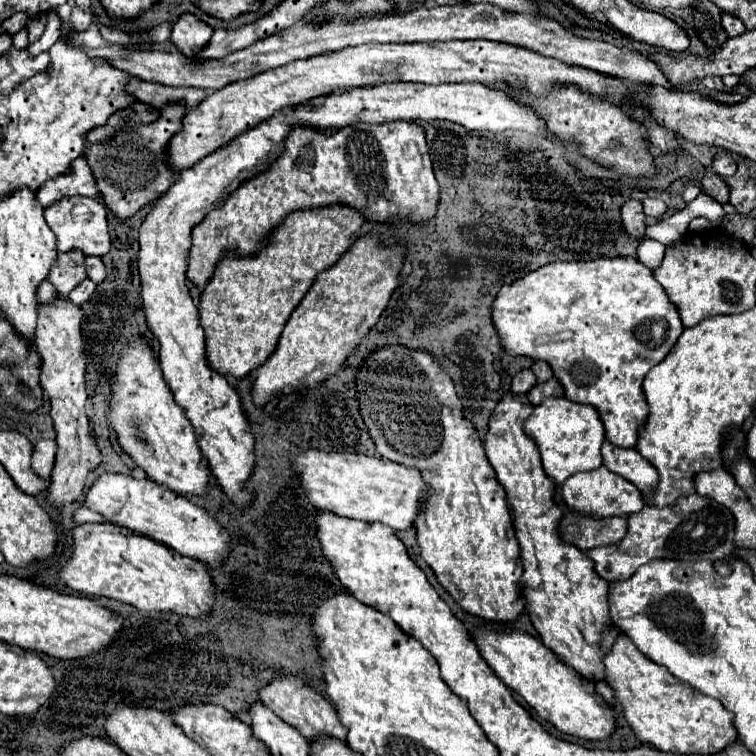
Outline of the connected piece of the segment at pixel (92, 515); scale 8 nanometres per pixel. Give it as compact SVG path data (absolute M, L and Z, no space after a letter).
M84 506L76 510L76 513L73 518L77 524L107 522L107 520L103 516L89 510L88 508Z

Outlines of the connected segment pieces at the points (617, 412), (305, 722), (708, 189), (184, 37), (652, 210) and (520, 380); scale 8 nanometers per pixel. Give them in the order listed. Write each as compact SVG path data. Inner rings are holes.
M599 258L599 260L591 260L591 262L551 262L547 266L541 266L529 274L525 274L523 278L515 280L513 284L507 284L499 290L499 294L495 296L495 302L491 306L491 320L495 326L495 332L503 344L503 348L511 354L511 356L527 356L533 360L543 360L551 366L553 376L559 378L559 384L565 390L565 398L569 398L571 402L579 402L579 404L589 404L593 408L597 408L599 418L603 422L605 428L605 436L607 440L611 440L615 446L621 448L633 448L637 442L637 432L643 426L649 408L641 390L643 378L647 376L647 372L651 370L651 366L659 364L667 352L675 346L677 338L683 332L683 324L679 322L679 312L675 310L675 306L671 306L671 300L667 298L667 294L663 294L663 286L659 286L659 282L655 282L653 272L647 270L639 260L635 258Z
M275 678L271 686L265 686L261 692L261 702L269 706L283 722L297 728L307 740L315 740L319 736L333 736L341 742L347 740L347 728L339 722L339 716L329 700L325 700L321 694L317 694L313 688L303 686L299 678Z
M711 172L709 176L705 176L701 180L701 192L715 198L721 204L727 202L727 186L725 186L723 178L719 174L715 174L715 172Z
M181 14L179 20L173 24L171 42L175 42L177 50L191 58L197 50L201 50L211 40L211 28L197 20L193 14Z
M635 192L632 197L641 201L641 204L643 204L643 212L647 216L653 216L653 218L658 219L662 218L666 205L661 199L650 198L644 195L644 192Z
M529 370L519 372L511 382L511 394L527 394L535 386L535 376Z

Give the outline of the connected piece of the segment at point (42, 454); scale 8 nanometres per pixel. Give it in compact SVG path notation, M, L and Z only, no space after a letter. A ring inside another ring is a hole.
M39 440L35 444L35 452L33 452L33 470L43 476L49 478L53 464L55 464L55 452L57 452L57 444L55 440Z

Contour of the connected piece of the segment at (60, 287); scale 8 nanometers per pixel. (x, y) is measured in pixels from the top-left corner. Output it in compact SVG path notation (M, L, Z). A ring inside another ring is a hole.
M79 250L61 252L57 256L57 264L51 268L49 282L61 296L67 296L75 286L79 286L87 278L85 272L85 256Z

